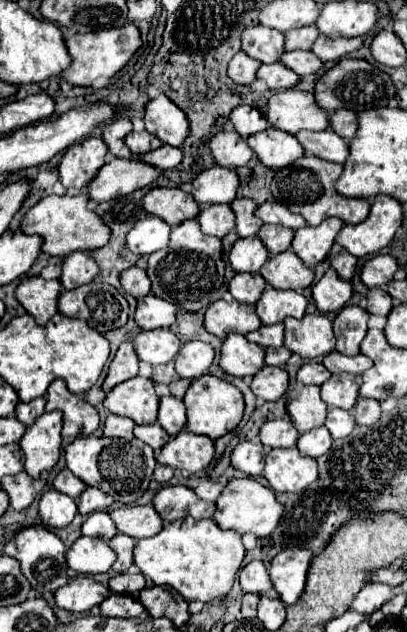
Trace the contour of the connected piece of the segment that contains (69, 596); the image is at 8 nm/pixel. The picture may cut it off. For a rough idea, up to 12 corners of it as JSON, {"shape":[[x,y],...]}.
{"shape":[[76,576],[54,592],[58,608],[88,612],[110,590],[90,576]]}

